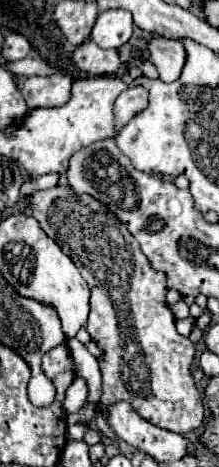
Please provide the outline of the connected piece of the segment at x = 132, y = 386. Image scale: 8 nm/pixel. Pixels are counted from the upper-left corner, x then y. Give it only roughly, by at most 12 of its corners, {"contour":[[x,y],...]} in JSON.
{"contour":[[69,186],[31,216],[91,286],[103,414],[127,402],[203,422],[165,276],[99,200]]}

